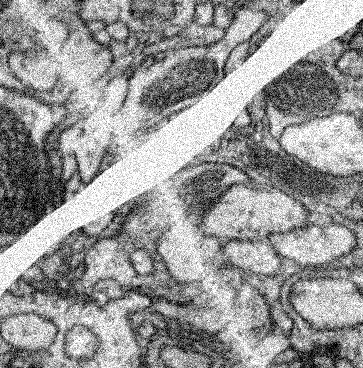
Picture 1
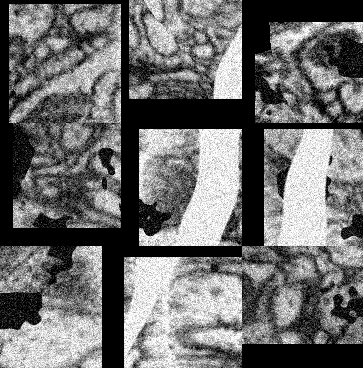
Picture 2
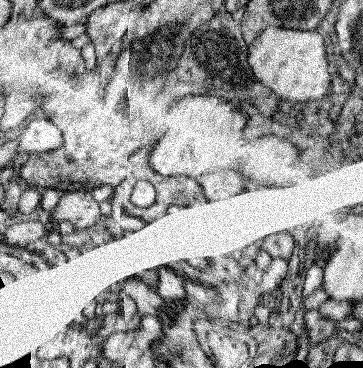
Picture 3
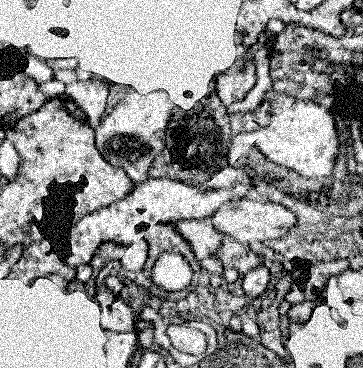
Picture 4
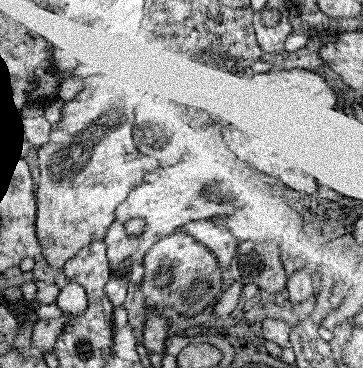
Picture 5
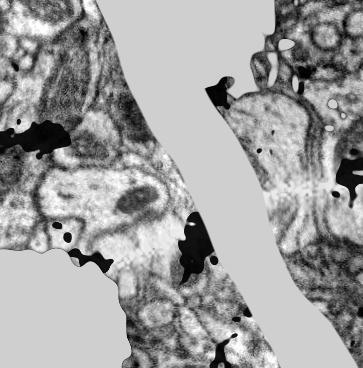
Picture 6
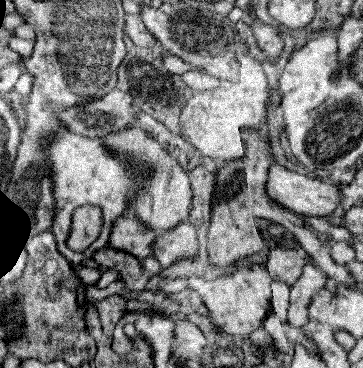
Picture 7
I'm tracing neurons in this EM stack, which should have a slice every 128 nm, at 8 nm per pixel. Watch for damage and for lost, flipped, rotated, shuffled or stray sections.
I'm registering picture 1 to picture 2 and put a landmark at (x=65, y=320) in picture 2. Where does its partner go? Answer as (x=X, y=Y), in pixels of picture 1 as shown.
(x=243, y=190)

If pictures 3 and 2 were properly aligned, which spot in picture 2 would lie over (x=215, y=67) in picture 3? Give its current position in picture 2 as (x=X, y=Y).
(x=40, y=278)

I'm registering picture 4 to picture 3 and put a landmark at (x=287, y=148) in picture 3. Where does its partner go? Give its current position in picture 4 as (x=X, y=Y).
(x=310, y=216)

